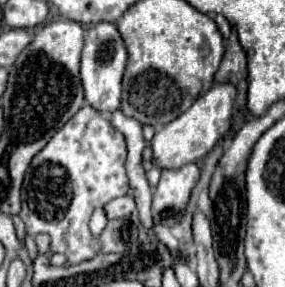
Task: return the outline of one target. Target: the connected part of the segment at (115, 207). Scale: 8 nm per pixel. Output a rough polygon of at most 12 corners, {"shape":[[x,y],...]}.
{"shape":[[124,195],[104,205],[108,219],[122,219],[136,209],[134,199]]}

